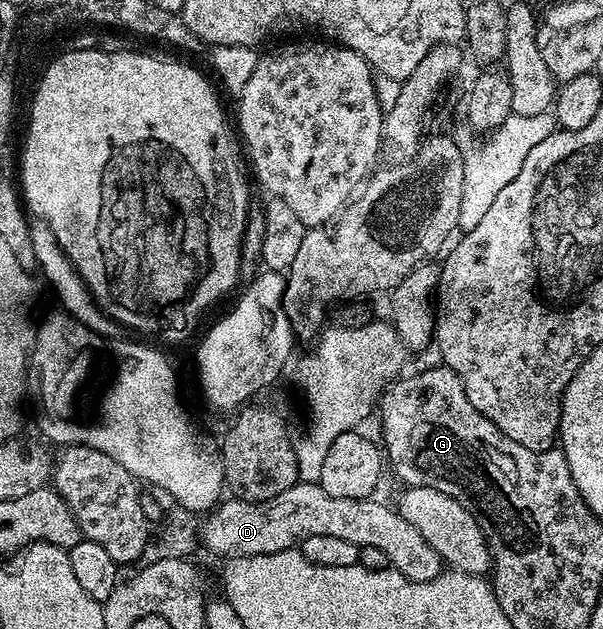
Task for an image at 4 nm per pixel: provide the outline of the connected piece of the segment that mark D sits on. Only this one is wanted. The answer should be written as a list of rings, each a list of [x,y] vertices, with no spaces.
[[[298,481],[295,486],[273,499],[262,502],[244,502],[236,497],[221,501],[203,519],[198,538],[212,554],[224,554],[225,559],[249,558],[273,554],[299,547],[306,536],[338,536],[355,546],[382,548],[391,569],[404,574],[412,582],[429,582],[442,573],[438,552],[422,540],[422,532],[400,515],[399,509],[383,506],[372,498],[346,500],[330,496],[314,482]]]

